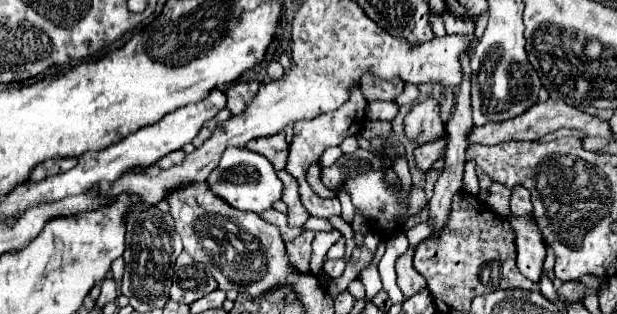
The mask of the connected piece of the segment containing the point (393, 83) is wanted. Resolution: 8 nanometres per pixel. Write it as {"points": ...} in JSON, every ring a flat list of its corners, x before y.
{"points":[[363,78,361,80,363,94,367,100,395,100,401,92,399,80,381,80,381,78]]}

